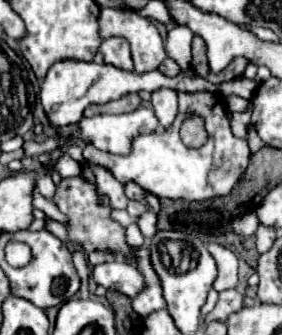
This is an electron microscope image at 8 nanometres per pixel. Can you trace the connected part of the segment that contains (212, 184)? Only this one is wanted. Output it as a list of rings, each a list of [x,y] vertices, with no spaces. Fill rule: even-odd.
[[[178,92],[178,116],[174,124],[168,130],[152,132],[148,136],[138,136],[132,144],[132,152],[128,156],[116,156],[110,152],[102,152],[88,144],[84,148],[84,158],[92,160],[96,164],[106,166],[122,184],[128,180],[138,182],[144,190],[156,194],[158,198],[182,198],[182,200],[206,200],[206,198],[218,198],[232,192],[232,188],[238,184],[240,176],[250,164],[250,148],[248,138],[238,138],[232,134],[230,128],[230,112],[226,108],[226,100],[216,92]],[[184,106],[198,108],[200,116],[206,122],[208,130],[208,144],[202,148],[186,148],[180,142],[178,130],[184,120]]]

